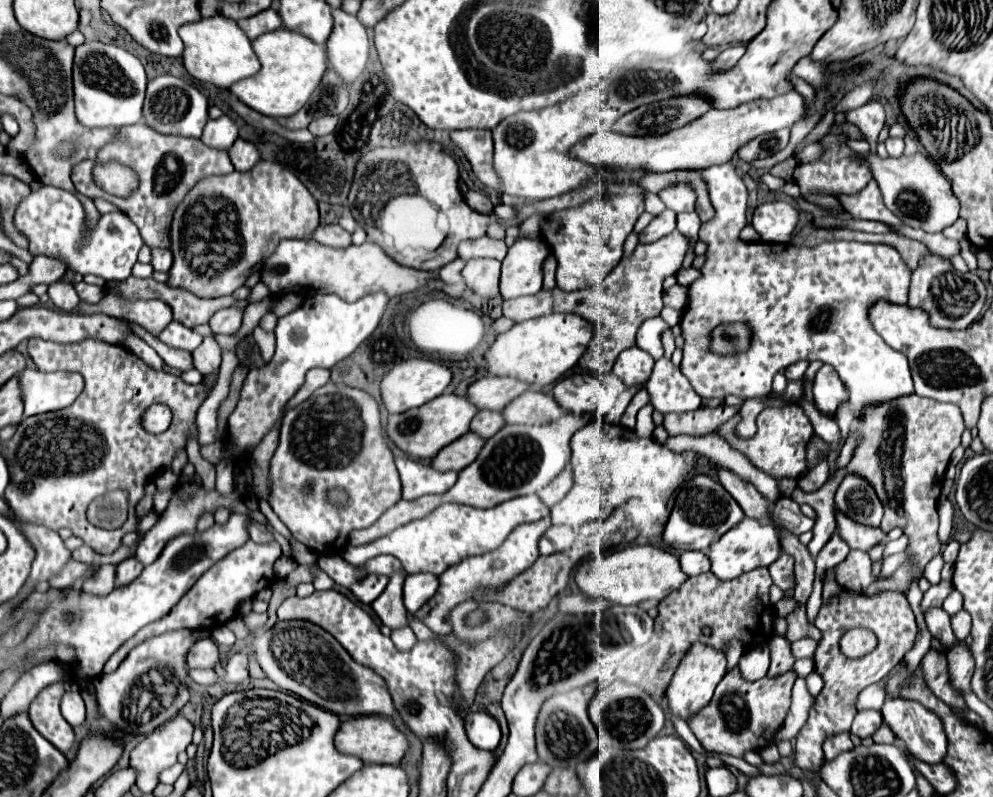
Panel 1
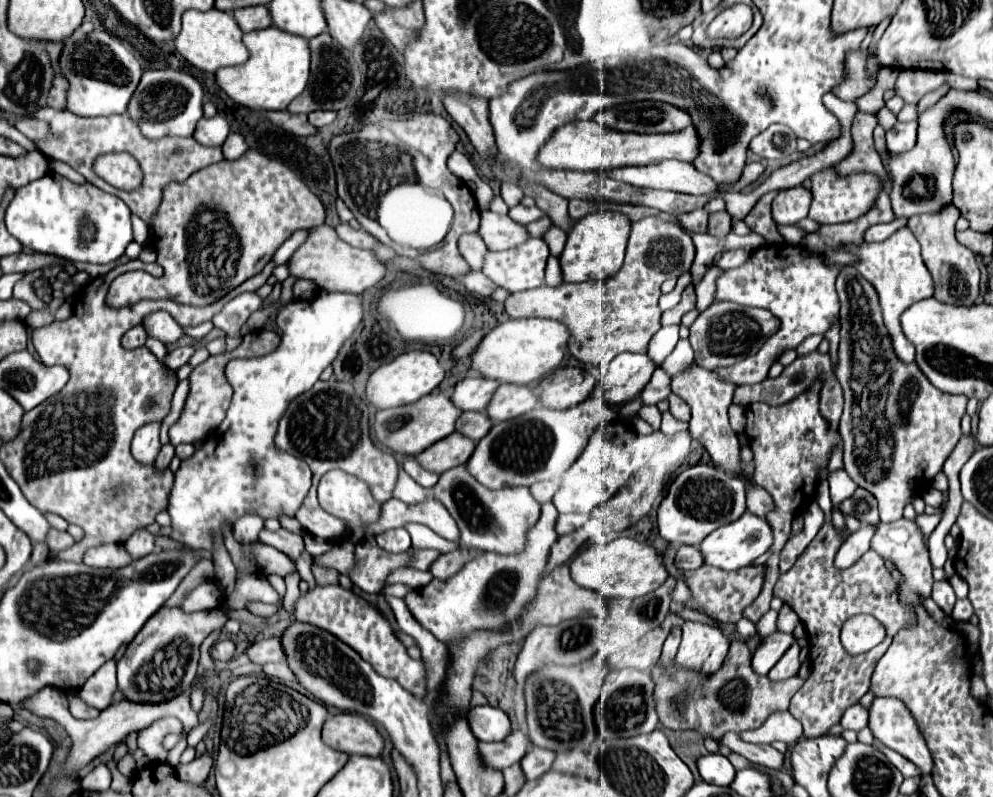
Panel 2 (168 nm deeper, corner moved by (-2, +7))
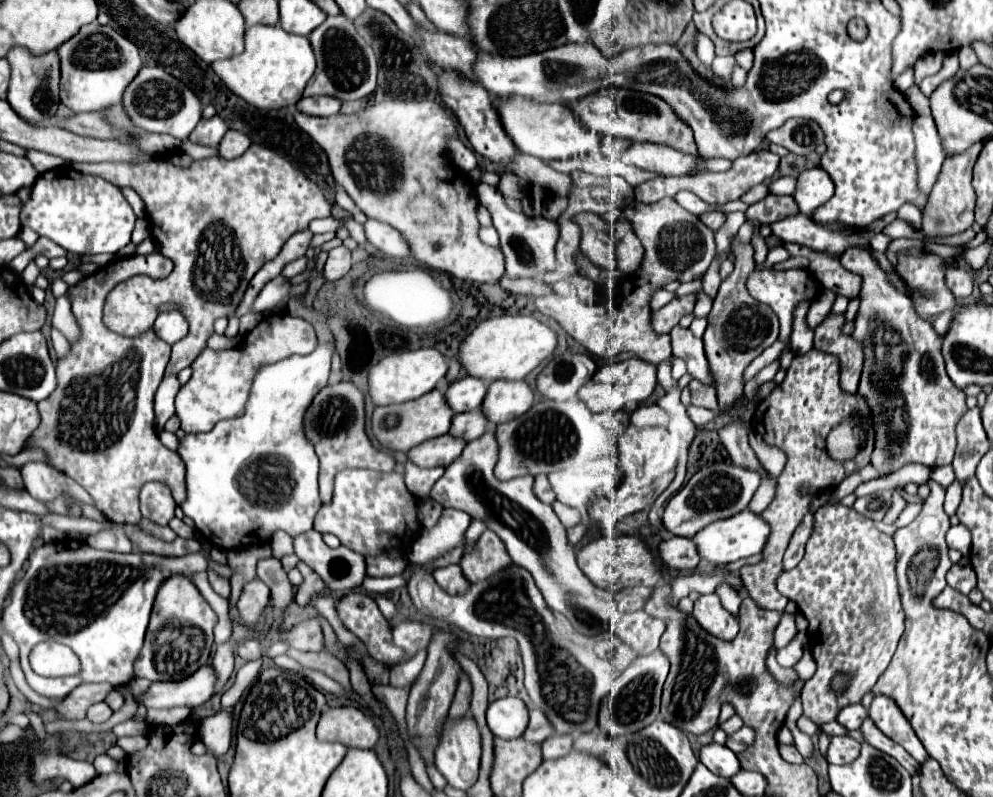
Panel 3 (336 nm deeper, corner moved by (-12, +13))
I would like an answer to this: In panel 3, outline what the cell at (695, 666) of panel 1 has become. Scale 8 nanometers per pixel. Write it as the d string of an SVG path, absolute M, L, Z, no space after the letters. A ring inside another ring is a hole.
M703 594L695 600L693 616L713 636L721 640L733 640L739 632L739 622L721 606L717 594Z

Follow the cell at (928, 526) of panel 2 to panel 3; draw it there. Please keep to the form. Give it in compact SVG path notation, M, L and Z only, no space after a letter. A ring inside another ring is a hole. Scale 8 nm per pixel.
M955 480L947 488L947 498L945 498L945 512L947 512L947 516L953 516L955 514L959 502L961 502L961 484L959 484L959 480Z

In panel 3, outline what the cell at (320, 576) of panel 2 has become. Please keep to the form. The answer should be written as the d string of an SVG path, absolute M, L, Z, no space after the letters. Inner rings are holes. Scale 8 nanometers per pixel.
M317 530L299 534L295 540L295 554L309 564L329 590L355 590L361 586L365 572L365 556L339 546L329 548Z

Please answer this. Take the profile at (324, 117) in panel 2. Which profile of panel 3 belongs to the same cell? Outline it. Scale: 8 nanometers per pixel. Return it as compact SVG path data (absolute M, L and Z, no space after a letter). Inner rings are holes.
M317 96L317 98L301 98L297 102L297 110L309 114L309 116L333 116L339 114L341 102L337 98L329 96Z

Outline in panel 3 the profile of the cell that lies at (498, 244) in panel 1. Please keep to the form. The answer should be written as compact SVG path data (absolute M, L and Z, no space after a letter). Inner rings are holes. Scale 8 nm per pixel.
M489 184L475 186L477 200L491 212L493 226L501 238L501 252L505 256L505 272L509 278L541 278L541 274L557 270L555 244L559 240L559 224L547 218L529 218L507 208L499 190Z

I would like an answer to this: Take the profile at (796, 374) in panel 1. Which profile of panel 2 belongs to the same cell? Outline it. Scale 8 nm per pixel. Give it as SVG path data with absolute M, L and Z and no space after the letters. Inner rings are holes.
M813 335L807 337L796 349L798 352L798 356L810 353L817 349L824 336L821 335Z

